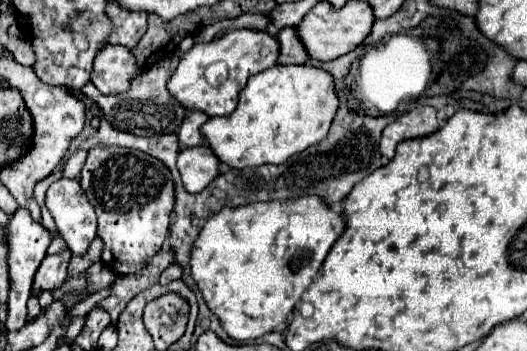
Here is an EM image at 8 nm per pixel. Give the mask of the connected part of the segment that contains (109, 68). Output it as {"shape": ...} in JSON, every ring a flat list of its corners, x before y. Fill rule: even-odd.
{"shape":[[106,45,94,59,92,83,102,95,122,93,130,87,130,79,140,75,132,53,126,47]]}

